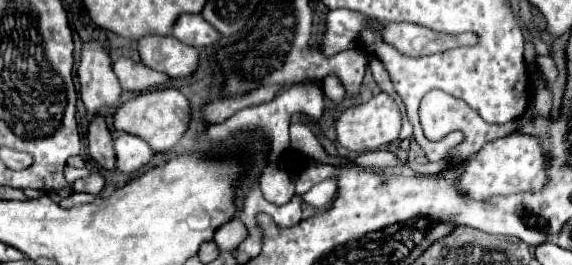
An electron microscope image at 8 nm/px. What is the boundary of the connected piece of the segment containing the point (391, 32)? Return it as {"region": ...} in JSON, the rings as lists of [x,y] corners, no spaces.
{"region":[[[409,22],[381,24],[381,36],[387,44],[393,44],[395,50],[413,58],[437,54],[437,52],[451,50],[457,46],[477,44],[477,36],[473,36],[471,32],[443,34],[443,32],[433,32],[427,26],[409,24]]]}

